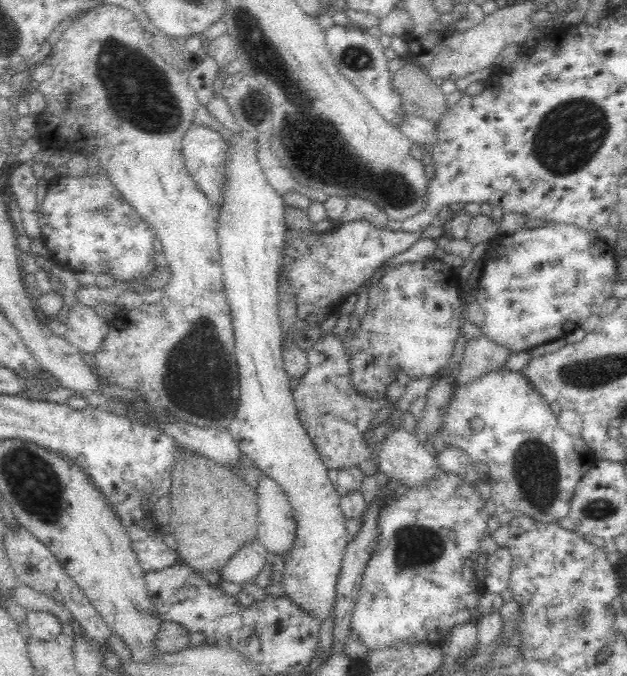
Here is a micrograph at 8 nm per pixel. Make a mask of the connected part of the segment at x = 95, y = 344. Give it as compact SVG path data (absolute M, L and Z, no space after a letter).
M75 304L65 324L64 338L80 353L96 354L110 330L110 323L87 306Z

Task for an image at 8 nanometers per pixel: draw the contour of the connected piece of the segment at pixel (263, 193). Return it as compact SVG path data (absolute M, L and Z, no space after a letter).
M235 135L228 148L228 166L226 166L226 184L224 184L224 202L222 202L222 208L220 208L219 216L217 217L217 228L216 233L218 233L218 244L220 245L220 260L222 261L223 270L223 280L224 288L226 288L226 294L228 294L228 303L230 303L230 317L232 317L232 324L234 324L234 330L236 330L236 359L238 359L239 366L239 387L240 387L240 402L238 402L238 408L234 413L234 418L232 418L232 424L230 424L230 432L237 442L238 448L242 455L250 459L254 459L257 468L266 477L272 478L280 486L280 489L285 493L285 496L289 500L289 504L293 509L293 516L296 522L296 545L294 549L287 555L284 560L284 571L281 578L282 586L284 587L285 594L292 599L292 602L299 606L308 617L312 619L318 619L320 624L328 621L334 611L335 604L335 594L337 580L339 578L339 572L341 571L341 562L343 560L344 554L346 553L348 544L350 542L347 536L346 526L344 516L342 515L342 510L340 509L341 497L336 492L335 488L331 484L331 480L328 479L328 469L324 466L324 463L320 460L318 456L315 444L310 440L307 435L303 424L298 418L298 413L296 412L295 402L293 400L293 388L290 383L290 376L286 372L283 365L283 356L281 347L283 344L283 330L281 329L280 319L278 318L278 293L277 293L277 282L279 278L279 263L281 250L285 246L286 240L286 230L287 223L285 222L285 208L284 198L267 183L266 177L260 168L258 159L256 158L258 142L255 140L255 135Z

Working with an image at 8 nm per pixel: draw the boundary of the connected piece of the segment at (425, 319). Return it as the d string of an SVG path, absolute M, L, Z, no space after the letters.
M438 258L403 262L391 267L377 284L368 290L368 310L360 323L358 336L346 338L352 365L352 385L371 399L383 401L387 384L395 379L394 368L400 366L410 378L436 375L449 363L460 334L460 280L457 270Z

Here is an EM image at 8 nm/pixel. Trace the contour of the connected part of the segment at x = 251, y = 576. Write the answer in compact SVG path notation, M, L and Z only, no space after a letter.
M256 540L252 545L240 548L239 552L225 564L221 576L234 584L254 582L266 566L266 556L266 550Z

